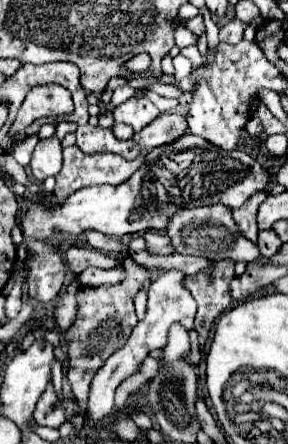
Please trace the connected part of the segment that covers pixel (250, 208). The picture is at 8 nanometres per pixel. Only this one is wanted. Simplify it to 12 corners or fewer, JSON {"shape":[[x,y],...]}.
{"shape":[[256,192],[242,208],[232,210],[240,232],[256,242],[256,220],[266,192]]}

